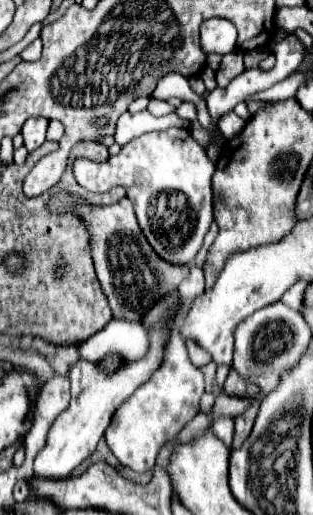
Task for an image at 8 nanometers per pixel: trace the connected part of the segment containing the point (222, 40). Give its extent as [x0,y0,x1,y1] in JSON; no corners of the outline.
[201,18,237,54]

